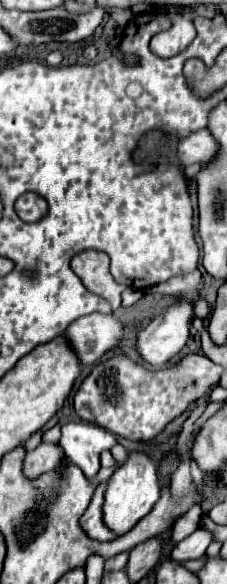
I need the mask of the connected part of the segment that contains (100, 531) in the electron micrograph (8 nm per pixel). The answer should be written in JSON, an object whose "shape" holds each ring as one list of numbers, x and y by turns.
{"shape":[[99,485,99,489,95,491,95,495,91,499,91,505,87,507,87,511,79,519,79,527,87,533,89,539,95,539,95,541,113,541,117,535,111,533,103,525,103,519,101,519,103,517,103,513,101,513,103,493,105,493,105,485]]}

